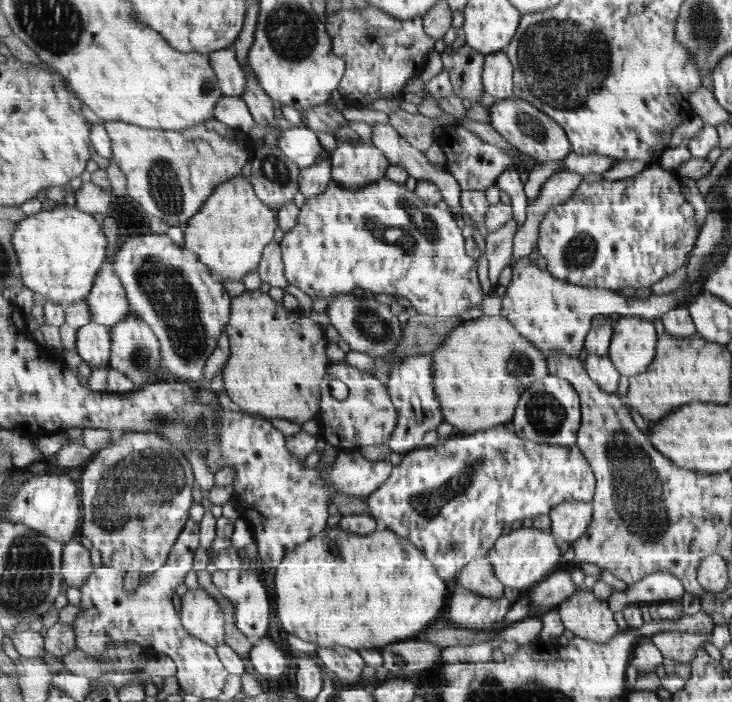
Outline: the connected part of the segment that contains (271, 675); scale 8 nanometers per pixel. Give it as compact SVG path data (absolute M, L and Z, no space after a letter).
M263 637L253 643L249 659L254 670L267 682L276 684L287 672L287 656L273 640Z

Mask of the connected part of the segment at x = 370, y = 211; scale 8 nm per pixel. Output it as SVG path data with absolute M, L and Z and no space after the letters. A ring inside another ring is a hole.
M387 176L361 190L347 190L331 182L323 194L305 199L298 222L279 243L289 284L297 286L312 300L330 300L337 294L362 288L373 294L402 296L411 301L420 314L436 319L461 316L486 298L479 285L477 261L467 256L457 214L427 204L415 190L409 191Z

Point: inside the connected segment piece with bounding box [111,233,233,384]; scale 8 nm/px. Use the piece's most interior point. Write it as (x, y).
(185, 303)

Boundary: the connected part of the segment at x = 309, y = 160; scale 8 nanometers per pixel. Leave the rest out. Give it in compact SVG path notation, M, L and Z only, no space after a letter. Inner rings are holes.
M289 127L279 138L279 148L301 170L314 166L327 155L319 136L308 127Z

